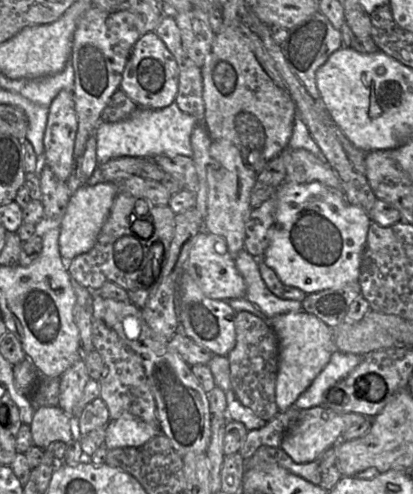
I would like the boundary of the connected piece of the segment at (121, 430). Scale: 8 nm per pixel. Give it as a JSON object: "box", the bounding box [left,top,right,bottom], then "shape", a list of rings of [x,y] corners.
{"box":[106,415,161,450],"shape":[[[123,415],[106,425],[107,450],[141,447],[161,433],[160,426],[150,425],[133,415]]]}

